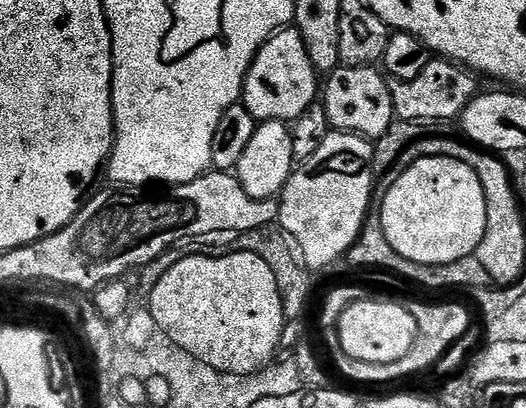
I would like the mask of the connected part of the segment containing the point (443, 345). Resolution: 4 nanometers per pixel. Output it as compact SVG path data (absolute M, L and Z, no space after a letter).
M336 288L324 300L324 344L328 347L328 352L332 355L332 360L336 363L336 368L348 380L353 380L356 384L388 384L391 380L404 380L407 376L416 376L419 372L424 372L427 368L435 369L449 350L458 343L462 337L469 335L468 312L460 304L415 304L411 305L416 323L416 341L406 354L398 362L389 364L367 364L358 362L342 350L342 342L338 338L337 322L354 301L361 299L362 292L356 288Z

